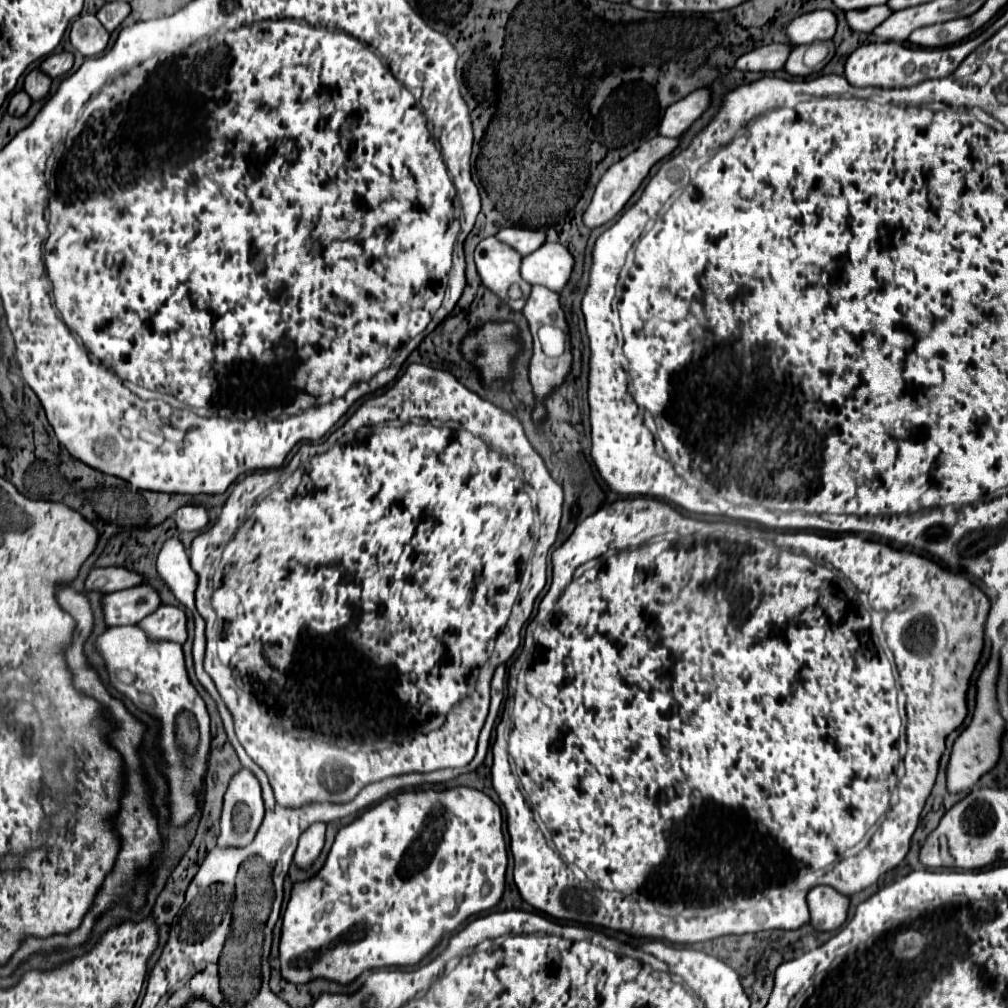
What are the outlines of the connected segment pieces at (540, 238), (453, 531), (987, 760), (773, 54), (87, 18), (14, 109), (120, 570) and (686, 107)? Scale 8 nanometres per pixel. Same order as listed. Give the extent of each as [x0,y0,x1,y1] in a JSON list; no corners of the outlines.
[[497,227,545,257],[188,363,563,807],[947,643,1005,793],[735,43,791,71],[71,15,109,57],[7,91,31,117],[87,567,145,593],[659,87,711,137]]

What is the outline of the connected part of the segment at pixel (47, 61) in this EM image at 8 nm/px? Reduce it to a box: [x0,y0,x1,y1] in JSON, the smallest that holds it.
[40,53,73,77]

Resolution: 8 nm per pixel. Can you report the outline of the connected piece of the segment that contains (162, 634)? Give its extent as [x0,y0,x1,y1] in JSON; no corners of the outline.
[139,605,187,641]

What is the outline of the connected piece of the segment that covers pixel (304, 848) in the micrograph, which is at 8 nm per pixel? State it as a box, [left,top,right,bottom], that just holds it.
[295,823,325,867]

